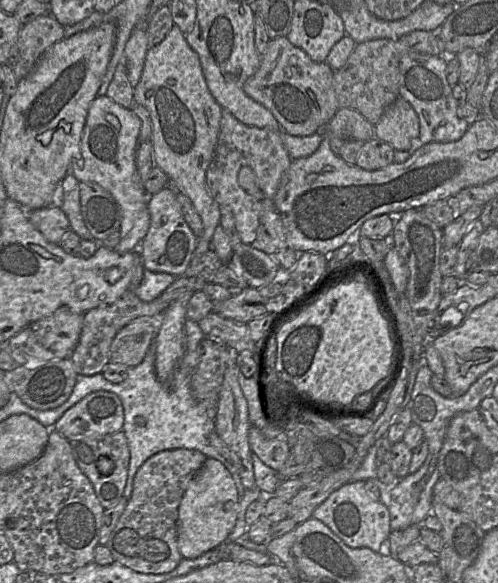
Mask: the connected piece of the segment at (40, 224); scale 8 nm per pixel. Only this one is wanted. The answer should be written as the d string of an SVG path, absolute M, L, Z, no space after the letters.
M57 206L27 211L27 217L44 238L54 244L59 244L70 229L66 214Z

